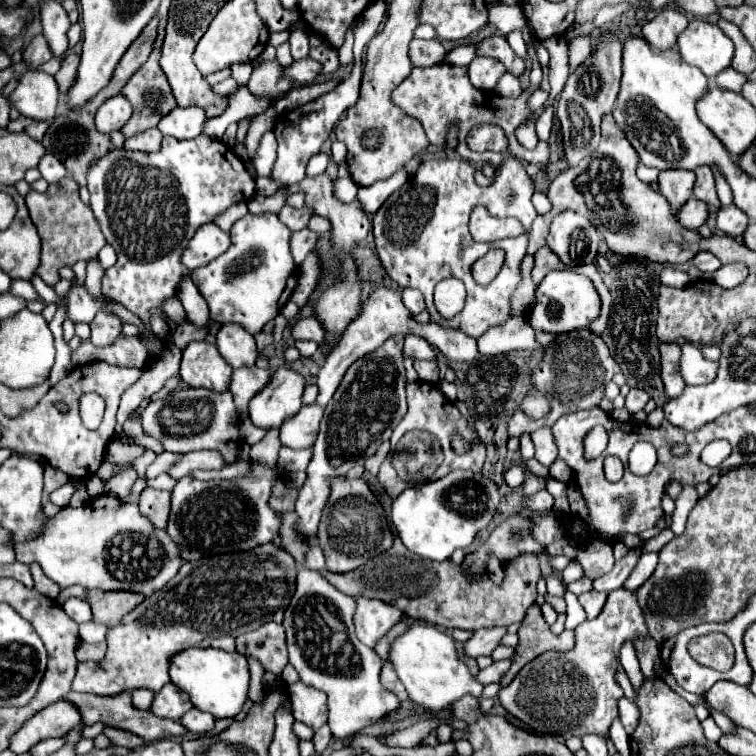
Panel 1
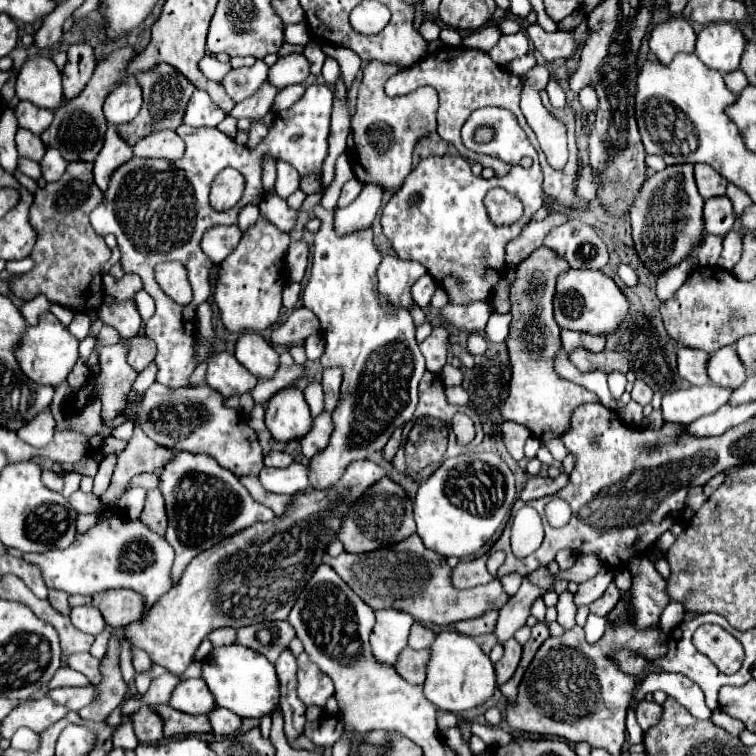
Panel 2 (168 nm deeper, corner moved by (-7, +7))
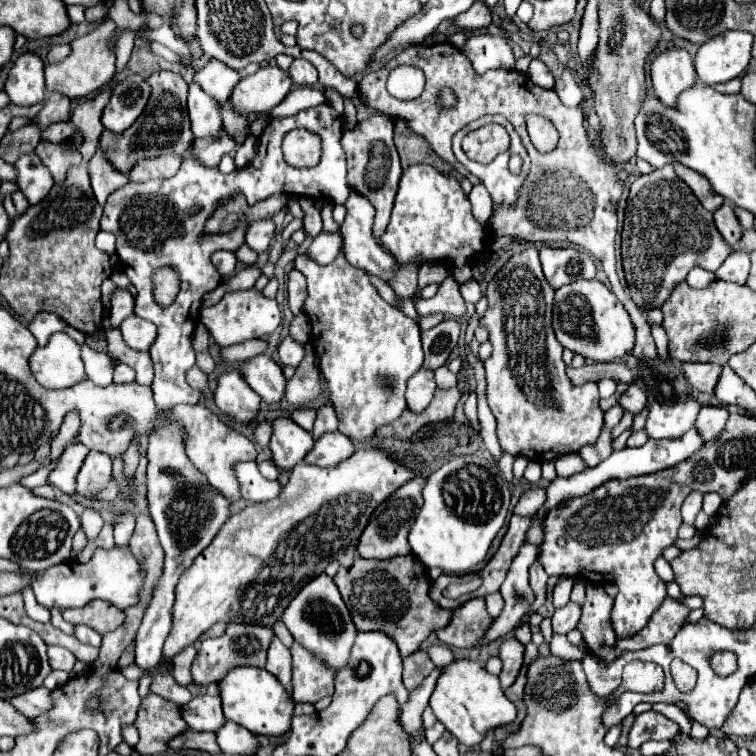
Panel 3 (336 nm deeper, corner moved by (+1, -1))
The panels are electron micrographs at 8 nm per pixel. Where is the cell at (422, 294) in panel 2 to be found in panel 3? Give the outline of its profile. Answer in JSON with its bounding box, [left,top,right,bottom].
[392,265,418,299]

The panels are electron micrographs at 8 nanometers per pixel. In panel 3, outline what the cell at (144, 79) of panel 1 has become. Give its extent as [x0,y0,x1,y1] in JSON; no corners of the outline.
[100,71,194,173]

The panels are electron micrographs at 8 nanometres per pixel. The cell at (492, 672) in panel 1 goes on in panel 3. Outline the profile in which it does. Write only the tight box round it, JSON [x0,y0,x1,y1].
[500,637,524,689]

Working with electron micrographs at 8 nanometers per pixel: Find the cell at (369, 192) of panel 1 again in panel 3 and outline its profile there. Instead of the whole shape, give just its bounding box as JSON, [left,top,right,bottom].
[308,231,342,265]

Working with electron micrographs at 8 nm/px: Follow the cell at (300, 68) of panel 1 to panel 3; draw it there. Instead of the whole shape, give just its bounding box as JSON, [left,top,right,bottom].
[232,65,292,113]

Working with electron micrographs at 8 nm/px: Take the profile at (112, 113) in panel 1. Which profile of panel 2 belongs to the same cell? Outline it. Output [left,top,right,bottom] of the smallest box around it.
[104,81,142,125]

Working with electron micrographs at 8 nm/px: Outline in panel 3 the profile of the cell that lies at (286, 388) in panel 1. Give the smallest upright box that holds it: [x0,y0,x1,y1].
[270,417,314,469]

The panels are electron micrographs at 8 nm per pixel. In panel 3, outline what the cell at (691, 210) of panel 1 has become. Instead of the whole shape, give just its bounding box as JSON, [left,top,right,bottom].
[714,201,742,245]

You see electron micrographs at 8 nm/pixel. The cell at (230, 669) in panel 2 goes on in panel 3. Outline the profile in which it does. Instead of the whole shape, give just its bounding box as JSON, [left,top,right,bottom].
[218,667,294,735]

